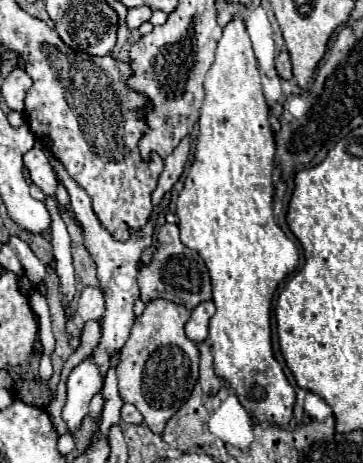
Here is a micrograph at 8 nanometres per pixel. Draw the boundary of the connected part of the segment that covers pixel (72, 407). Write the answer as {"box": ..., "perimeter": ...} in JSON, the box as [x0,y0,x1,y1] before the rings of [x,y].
{"box":[62,356,104,432],"perimeter":[[[88,356],[84,362],[80,362],[72,370],[72,374],[66,382],[68,400],[62,410],[62,418],[70,432],[80,426],[82,418],[88,414],[90,400],[100,392],[102,384],[104,384],[104,376],[92,356]]]}

